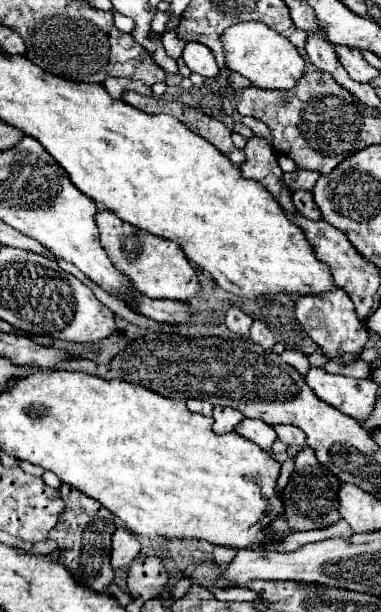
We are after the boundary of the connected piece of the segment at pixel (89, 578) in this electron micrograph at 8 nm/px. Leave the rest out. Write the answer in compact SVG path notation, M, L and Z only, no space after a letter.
M62 485L60 495L66 503L66 509L60 513L58 523L48 535L48 539L56 541L60 549L58 563L62 563L70 571L70 575L78 585L98 593L106 593L108 585L114 579L114 571L110 567L110 545L112 535L116 531L114 515L102 505L98 505L98 501L86 497L84 493L78 493L70 485Z

